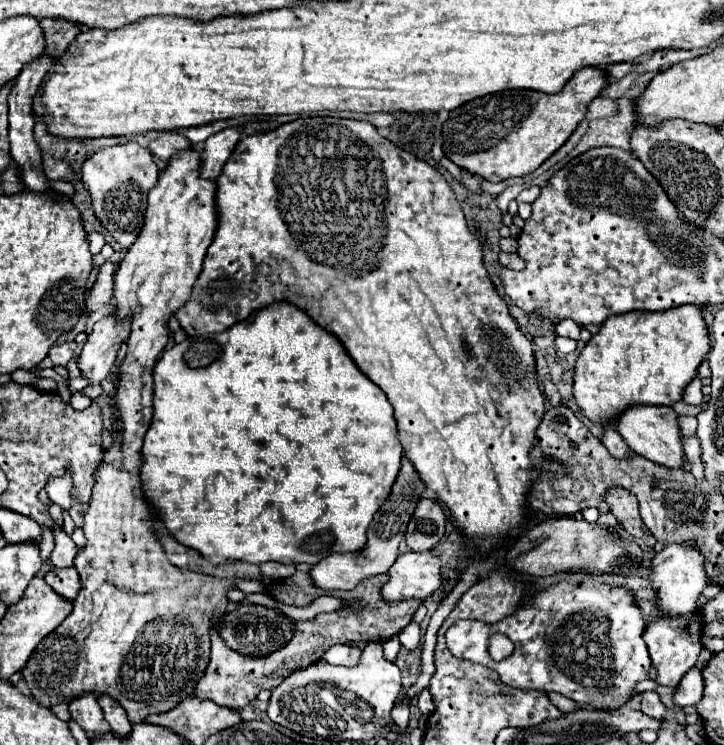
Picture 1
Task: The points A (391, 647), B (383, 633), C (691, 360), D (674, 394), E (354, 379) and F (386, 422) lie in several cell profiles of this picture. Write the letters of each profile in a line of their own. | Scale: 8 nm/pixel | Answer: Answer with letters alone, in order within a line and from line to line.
A
B
C D
E F

